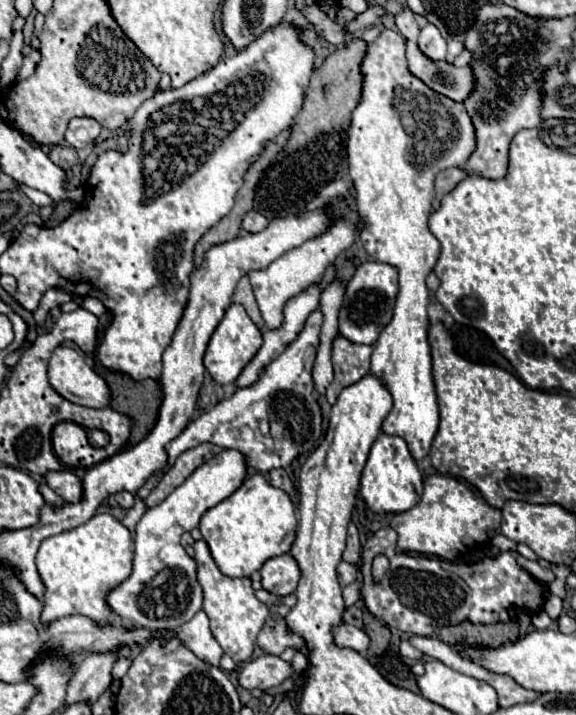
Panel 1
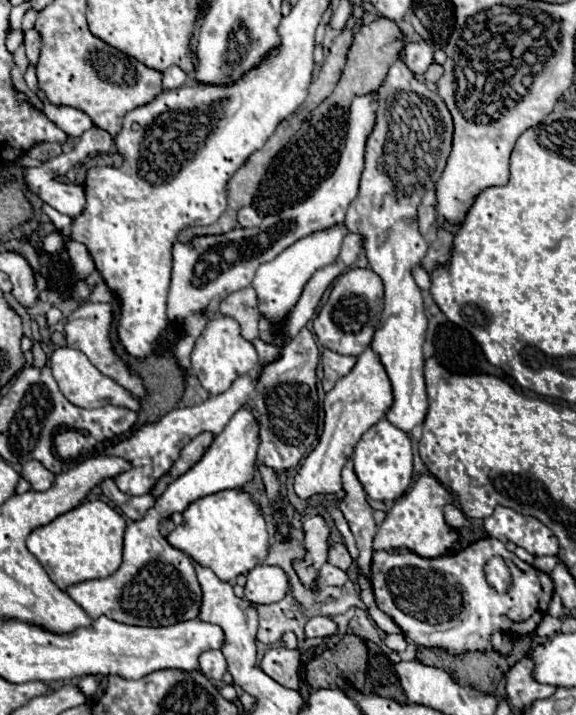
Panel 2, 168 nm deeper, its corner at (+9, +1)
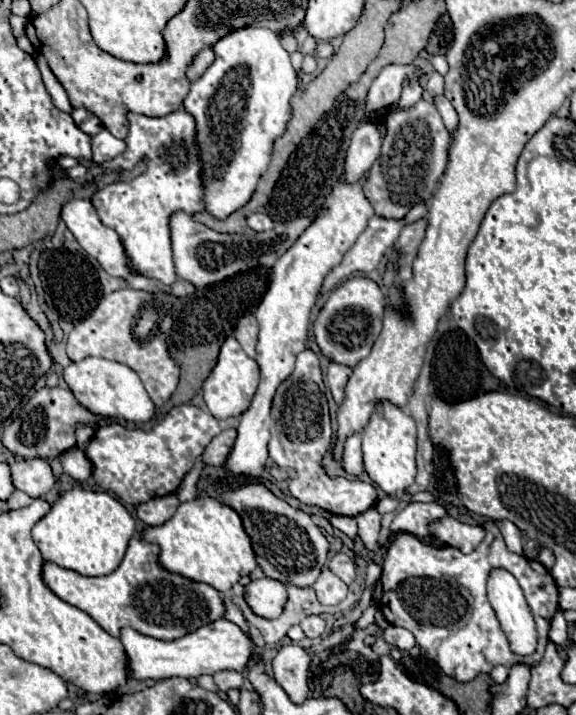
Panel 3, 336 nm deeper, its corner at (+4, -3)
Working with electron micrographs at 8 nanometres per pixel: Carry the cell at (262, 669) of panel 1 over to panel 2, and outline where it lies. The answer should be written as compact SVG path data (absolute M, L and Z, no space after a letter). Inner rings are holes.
M272 647L260 667L266 675L270 675L274 681L278 681L282 687L288 689L299 689L301 678L299 674L300 667L300 649L288 649L288 647Z

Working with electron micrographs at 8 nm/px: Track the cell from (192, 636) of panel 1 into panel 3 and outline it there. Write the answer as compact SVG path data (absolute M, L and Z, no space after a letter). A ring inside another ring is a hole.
M219 671L213 675L213 679L221 691L227 691L231 687L241 689L241 685L243 685L243 675L237 671Z

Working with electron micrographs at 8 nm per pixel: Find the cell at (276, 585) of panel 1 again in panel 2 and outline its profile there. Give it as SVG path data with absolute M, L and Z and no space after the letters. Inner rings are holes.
M256 565L248 573L248 581L244 585L244 597L254 605L270 605L282 601L288 593L288 577L280 567Z

